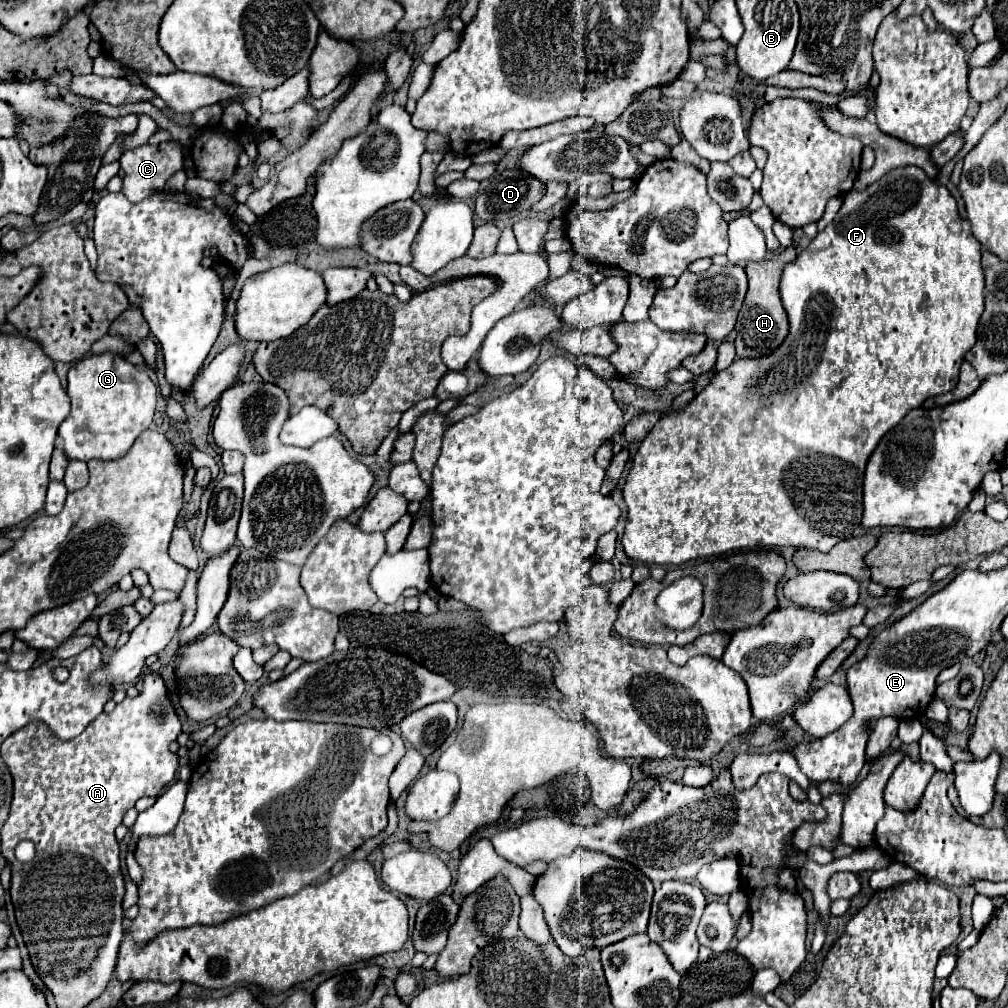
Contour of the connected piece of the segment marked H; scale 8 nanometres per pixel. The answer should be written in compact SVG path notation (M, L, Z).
M795 244L785 248L783 252L775 254L769 260L763 262L753 262L745 266L747 278L749 278L749 290L747 290L747 298L743 302L743 308L739 312L737 318L737 338L735 338L735 346L737 346L737 356L739 358L761 358L765 354L775 352L775 348L779 348L785 340L785 336L789 334L789 320L787 320L787 312L781 304L781 296L779 296L779 280L781 280L781 272L785 268L785 264L795 260Z

